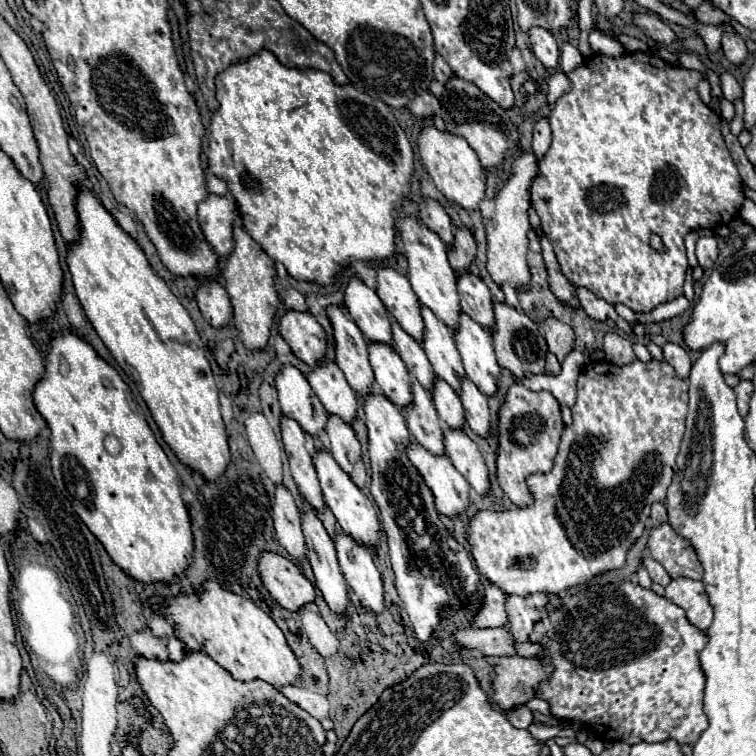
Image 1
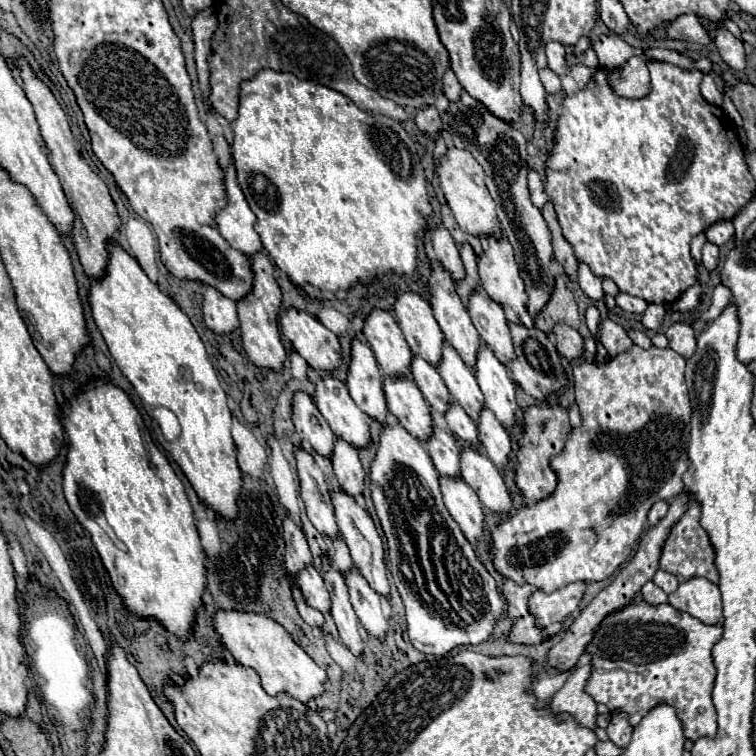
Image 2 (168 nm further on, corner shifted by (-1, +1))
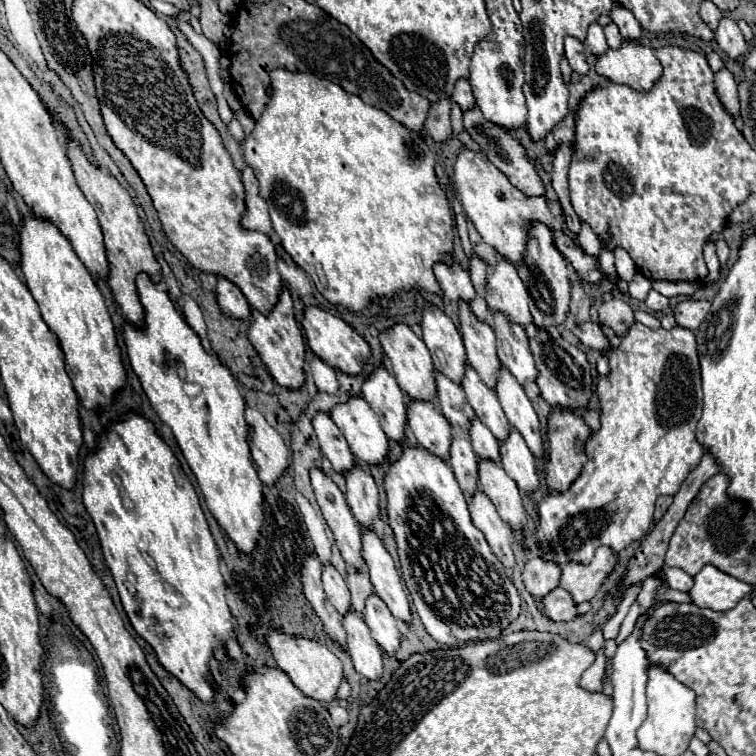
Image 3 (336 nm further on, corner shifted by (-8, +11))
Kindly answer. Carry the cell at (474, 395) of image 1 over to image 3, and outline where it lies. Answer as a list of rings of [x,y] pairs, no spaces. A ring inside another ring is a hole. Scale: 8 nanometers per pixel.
[[[516,429],[510,431],[508,441],[500,443],[500,457],[504,471],[514,479],[520,491],[530,495],[540,487],[536,459]]]

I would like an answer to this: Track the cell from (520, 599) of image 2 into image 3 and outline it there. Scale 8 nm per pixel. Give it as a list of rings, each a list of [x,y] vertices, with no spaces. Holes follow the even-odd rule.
[[[534,557],[526,561],[522,581],[532,595],[546,597],[554,587],[558,587],[560,575],[562,575],[562,567],[558,563]]]

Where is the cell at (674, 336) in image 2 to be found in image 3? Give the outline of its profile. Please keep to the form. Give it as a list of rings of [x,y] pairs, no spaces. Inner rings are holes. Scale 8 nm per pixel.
[[[686,299],[686,301],[680,301],[674,307],[674,317],[676,317],[676,323],[680,327],[686,327],[686,329],[696,331],[700,327],[700,323],[704,321],[708,309],[710,309],[710,303],[708,301]]]

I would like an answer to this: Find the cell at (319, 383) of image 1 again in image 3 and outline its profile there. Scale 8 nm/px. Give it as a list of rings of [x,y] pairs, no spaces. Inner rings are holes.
[[[350,397],[348,403],[336,405],[330,413],[348,441],[348,447],[358,461],[380,465],[388,455],[388,437],[380,427],[378,415],[362,397]]]

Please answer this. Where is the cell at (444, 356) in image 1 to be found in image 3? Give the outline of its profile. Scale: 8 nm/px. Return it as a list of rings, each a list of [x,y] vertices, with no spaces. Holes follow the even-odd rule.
[[[468,367],[466,369],[466,375],[464,375],[464,381],[462,381],[462,389],[466,393],[466,399],[468,403],[472,405],[472,409],[476,411],[476,417],[488,425],[488,429],[492,431],[492,435],[498,439],[498,441],[506,441],[508,439],[508,433],[510,433],[510,423],[498,403],[498,397],[494,393],[494,389],[488,389],[480,375]]]

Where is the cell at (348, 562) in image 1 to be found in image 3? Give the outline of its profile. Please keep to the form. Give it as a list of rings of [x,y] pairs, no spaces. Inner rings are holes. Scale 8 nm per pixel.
[[[368,597],[364,609],[364,621],[372,633],[372,639],[386,655],[394,655],[400,647],[400,631],[390,609],[380,597]]]

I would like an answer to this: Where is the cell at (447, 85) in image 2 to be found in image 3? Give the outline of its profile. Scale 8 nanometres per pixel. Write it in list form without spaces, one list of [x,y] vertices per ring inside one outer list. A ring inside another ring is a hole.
[[[460,79],[456,81],[456,87],[454,87],[454,93],[452,93],[452,101],[458,103],[458,107],[462,111],[468,111],[474,107],[474,97],[472,97],[472,89],[470,89],[470,83],[466,79]]]

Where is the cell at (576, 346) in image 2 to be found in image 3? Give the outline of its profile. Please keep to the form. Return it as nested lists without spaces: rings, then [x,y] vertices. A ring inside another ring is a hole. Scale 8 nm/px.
[[[584,323],[584,325],[576,325],[574,329],[574,335],[586,345],[586,347],[592,347],[596,351],[608,351],[610,349],[610,343],[608,343],[608,337],[602,333],[602,327],[598,323]]]

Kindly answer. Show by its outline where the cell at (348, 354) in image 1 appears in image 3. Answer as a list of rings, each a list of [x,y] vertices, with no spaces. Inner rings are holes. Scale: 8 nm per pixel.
[[[376,369],[362,387],[362,397],[380,417],[380,425],[388,439],[402,443],[406,429],[406,395],[398,387],[396,379],[384,369]]]

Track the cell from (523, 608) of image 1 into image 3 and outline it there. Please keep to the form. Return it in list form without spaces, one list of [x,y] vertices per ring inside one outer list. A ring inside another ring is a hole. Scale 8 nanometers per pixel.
[[[602,545],[600,549],[596,549],[596,555],[588,565],[576,561],[564,565],[564,577],[560,579],[560,585],[564,585],[564,589],[572,593],[576,605],[590,601],[600,591],[606,577],[614,571],[616,563],[618,555],[610,547]]]

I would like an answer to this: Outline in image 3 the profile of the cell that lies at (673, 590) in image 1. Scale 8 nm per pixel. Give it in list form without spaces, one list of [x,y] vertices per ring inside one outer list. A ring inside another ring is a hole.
[[[704,565],[702,571],[694,577],[694,587],[690,597],[698,607],[708,607],[714,611],[728,611],[740,599],[752,593],[752,585],[722,573],[714,565]]]

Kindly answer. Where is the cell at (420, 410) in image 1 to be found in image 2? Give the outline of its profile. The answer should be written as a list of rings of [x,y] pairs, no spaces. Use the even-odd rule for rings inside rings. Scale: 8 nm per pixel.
[[[433,425],[433,433],[425,441],[425,449],[441,475],[459,477],[459,447],[455,445],[453,435]]]

